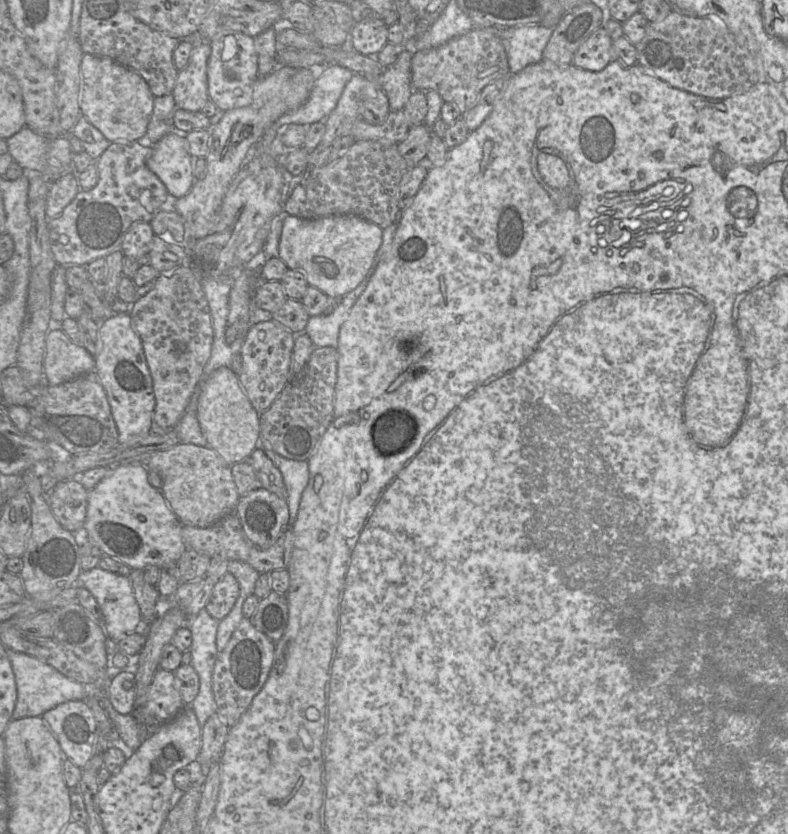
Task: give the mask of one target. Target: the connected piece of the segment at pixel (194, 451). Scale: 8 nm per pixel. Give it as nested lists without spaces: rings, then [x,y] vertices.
[[[178,443],[164,450],[149,453],[148,469],[155,470],[162,482],[162,493],[182,525],[208,527],[235,512],[239,494],[231,466],[212,448]]]

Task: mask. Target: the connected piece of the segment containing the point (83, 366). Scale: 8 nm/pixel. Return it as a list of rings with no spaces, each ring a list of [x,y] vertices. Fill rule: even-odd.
[[[60,325],[52,326],[46,335],[44,381],[56,386],[95,372],[94,359],[82,345],[74,344]]]

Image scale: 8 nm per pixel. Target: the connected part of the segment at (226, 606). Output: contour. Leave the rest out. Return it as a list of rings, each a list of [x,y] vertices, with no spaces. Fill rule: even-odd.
[[[227,572],[214,585],[205,609],[213,618],[220,621],[232,610],[239,592],[237,579],[230,572]]]

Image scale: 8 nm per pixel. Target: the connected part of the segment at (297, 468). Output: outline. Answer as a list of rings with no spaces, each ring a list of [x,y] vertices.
[[[258,442],[258,447],[265,452],[282,474],[287,490],[286,500],[289,510],[288,524],[294,525],[302,492],[306,488],[309,480],[308,462],[307,460],[298,461],[287,459],[272,449],[264,447],[261,442]]]

